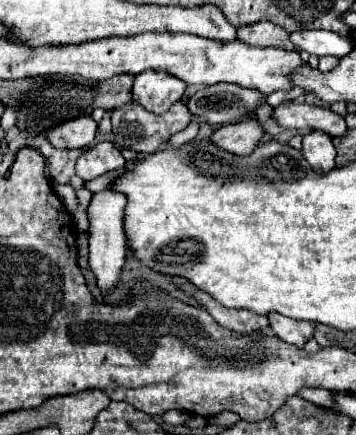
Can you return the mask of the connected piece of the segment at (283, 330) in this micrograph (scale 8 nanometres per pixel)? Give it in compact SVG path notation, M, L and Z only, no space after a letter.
M270 313L266 317L270 321L270 329L274 331L274 335L286 343L292 343L296 347L304 347L304 343L312 337L312 331L314 331L312 321L298 321L298 319L284 317L280 313Z

